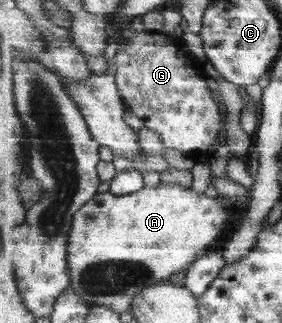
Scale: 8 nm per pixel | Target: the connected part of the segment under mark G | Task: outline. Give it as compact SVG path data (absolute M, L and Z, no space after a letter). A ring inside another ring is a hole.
M125 29L122 35L124 36L122 46L111 64L115 67L116 83L127 108L144 121L144 126L158 133L165 148L176 148L185 155L198 152L210 155L213 148L225 145L223 125L226 112L225 116L221 117L209 89L211 84L214 84L205 79L203 63L187 52L178 38L169 37L164 33L147 31L135 33L131 29ZM209 145L212 145L211 149L205 151L204 146Z

